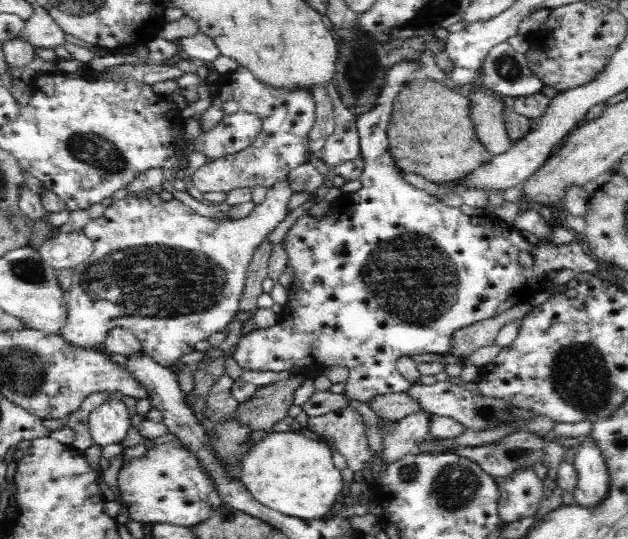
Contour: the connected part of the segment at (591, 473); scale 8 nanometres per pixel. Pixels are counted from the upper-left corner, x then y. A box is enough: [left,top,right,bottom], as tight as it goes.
[573,437,609,507]

